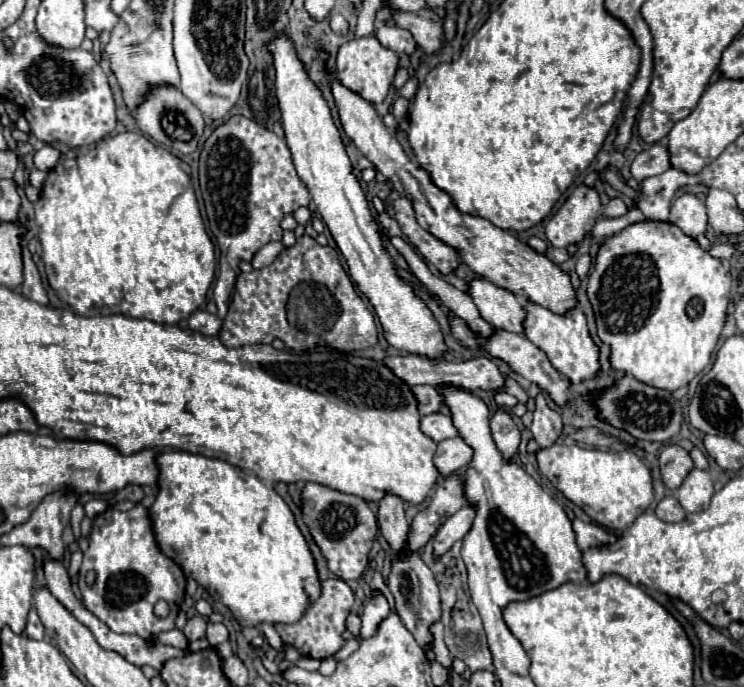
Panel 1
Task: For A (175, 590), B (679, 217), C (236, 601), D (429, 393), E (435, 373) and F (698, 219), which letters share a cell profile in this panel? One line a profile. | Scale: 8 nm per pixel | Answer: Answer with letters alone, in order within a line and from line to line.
A
B F
C
D
E

